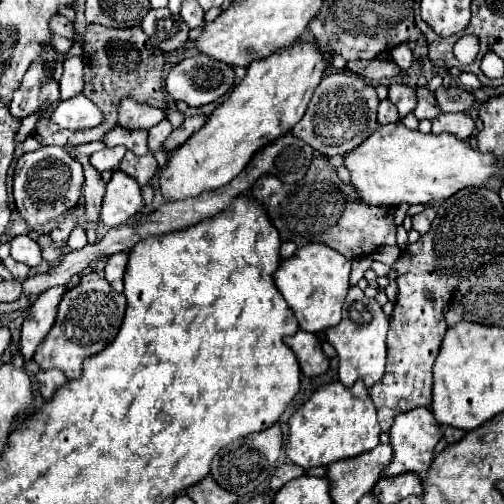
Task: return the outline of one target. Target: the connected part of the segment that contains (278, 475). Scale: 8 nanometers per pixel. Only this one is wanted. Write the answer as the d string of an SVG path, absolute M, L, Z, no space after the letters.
M282 464L282 466L276 468L276 472L274 472L272 480L270 480L270 486L272 486L274 492L278 492L286 482L290 482L294 478L300 478L302 474L304 474L304 470L298 468L296 464Z

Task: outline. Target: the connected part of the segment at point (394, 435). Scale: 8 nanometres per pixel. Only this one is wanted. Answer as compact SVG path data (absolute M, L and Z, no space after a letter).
M414 408L410 412L400 414L398 418L394 418L394 424L390 428L390 444L394 448L394 458L382 474L384 476L398 476L404 472L424 474L430 468L430 462L434 458L434 446L438 444L440 438L442 438L440 426L428 408Z

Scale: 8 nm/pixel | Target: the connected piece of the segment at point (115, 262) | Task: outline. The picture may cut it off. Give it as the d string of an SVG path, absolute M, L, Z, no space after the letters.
M120 252L120 254L110 256L108 262L106 262L106 268L104 268L106 280L112 284L112 288L114 288L116 292L122 292L122 288L124 288L122 280L124 280L126 264L128 264L128 254L126 254L126 252Z

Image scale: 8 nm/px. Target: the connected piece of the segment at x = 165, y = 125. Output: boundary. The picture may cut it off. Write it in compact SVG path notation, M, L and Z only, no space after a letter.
M162 120L148 130L148 150L150 150L150 154L162 152L162 144L170 136L170 132L172 132L172 126L170 126L168 120Z

